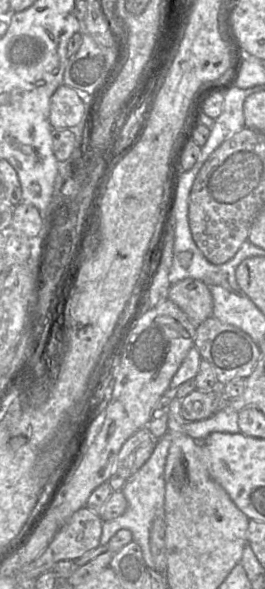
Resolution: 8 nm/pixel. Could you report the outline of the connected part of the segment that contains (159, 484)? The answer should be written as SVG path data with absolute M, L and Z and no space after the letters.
M168 431L156 441L155 449L146 463L127 480L122 492L127 499L127 510L121 516L111 521L103 522L100 545L107 545L110 539L121 529L129 529L135 541L142 550L145 563L155 569L155 560L150 548L150 530L154 518L164 512L165 504L165 465L173 435Z

